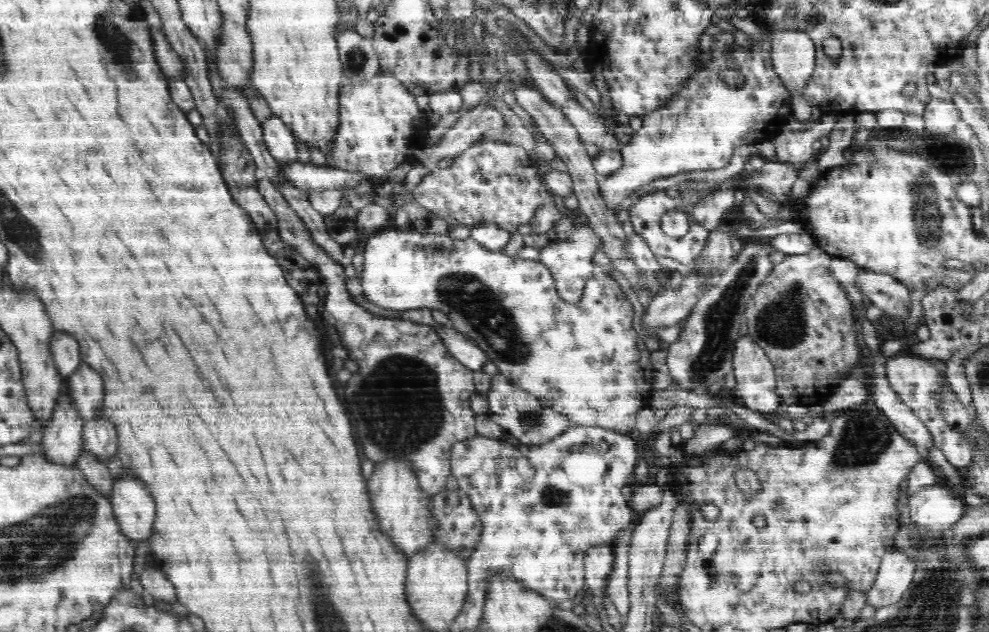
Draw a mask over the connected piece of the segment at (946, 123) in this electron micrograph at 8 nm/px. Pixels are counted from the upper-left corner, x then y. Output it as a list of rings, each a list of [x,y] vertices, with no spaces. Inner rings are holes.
[[[931,98],[926,110],[921,114],[925,122],[925,130],[932,134],[948,134],[960,120],[959,112],[951,100]]]

